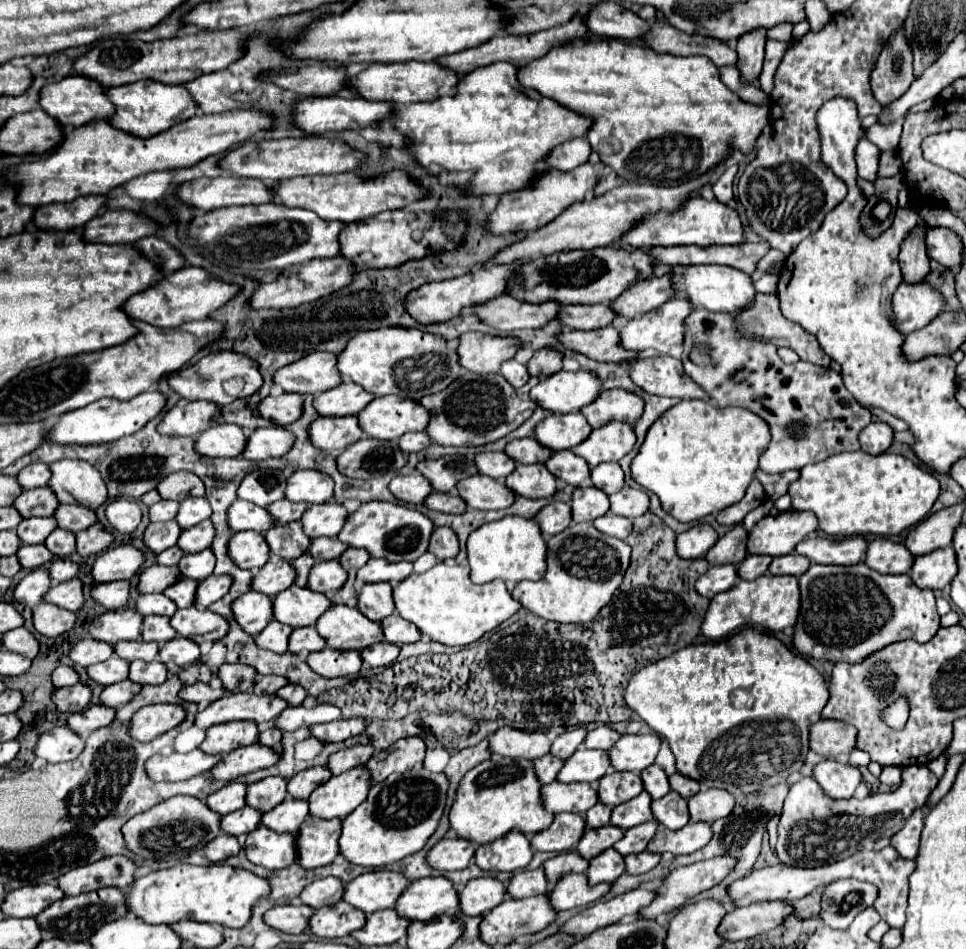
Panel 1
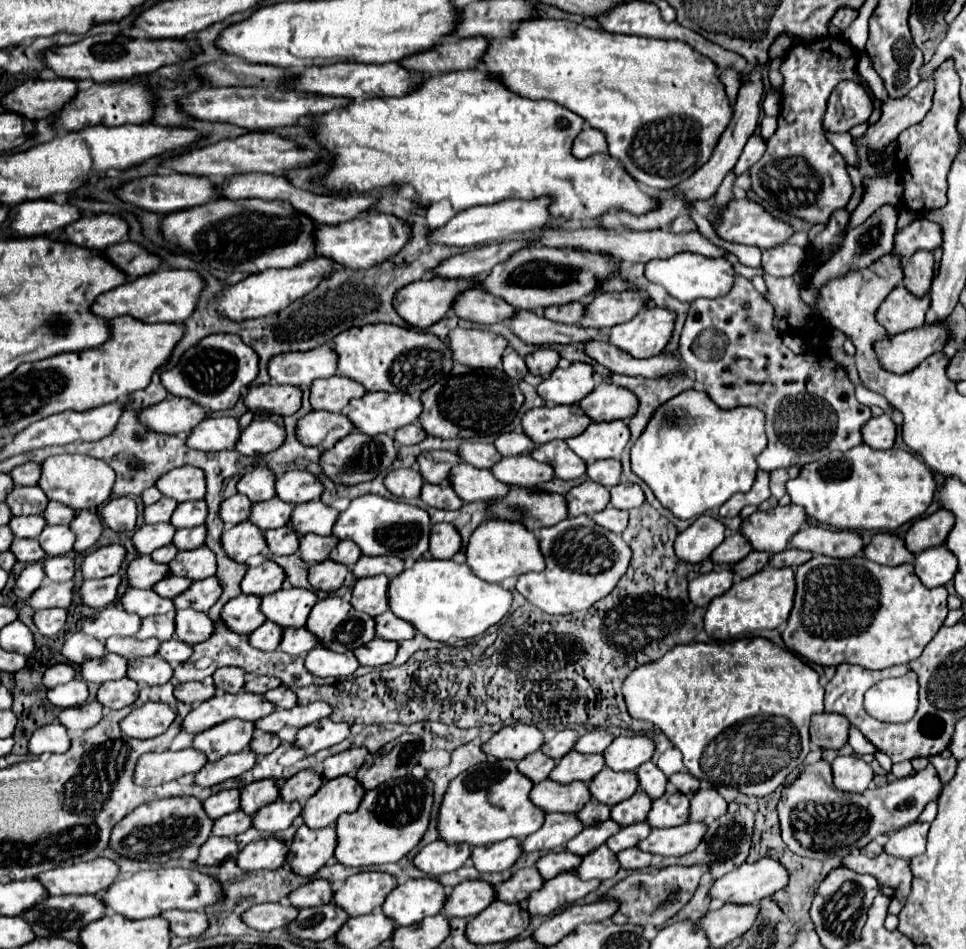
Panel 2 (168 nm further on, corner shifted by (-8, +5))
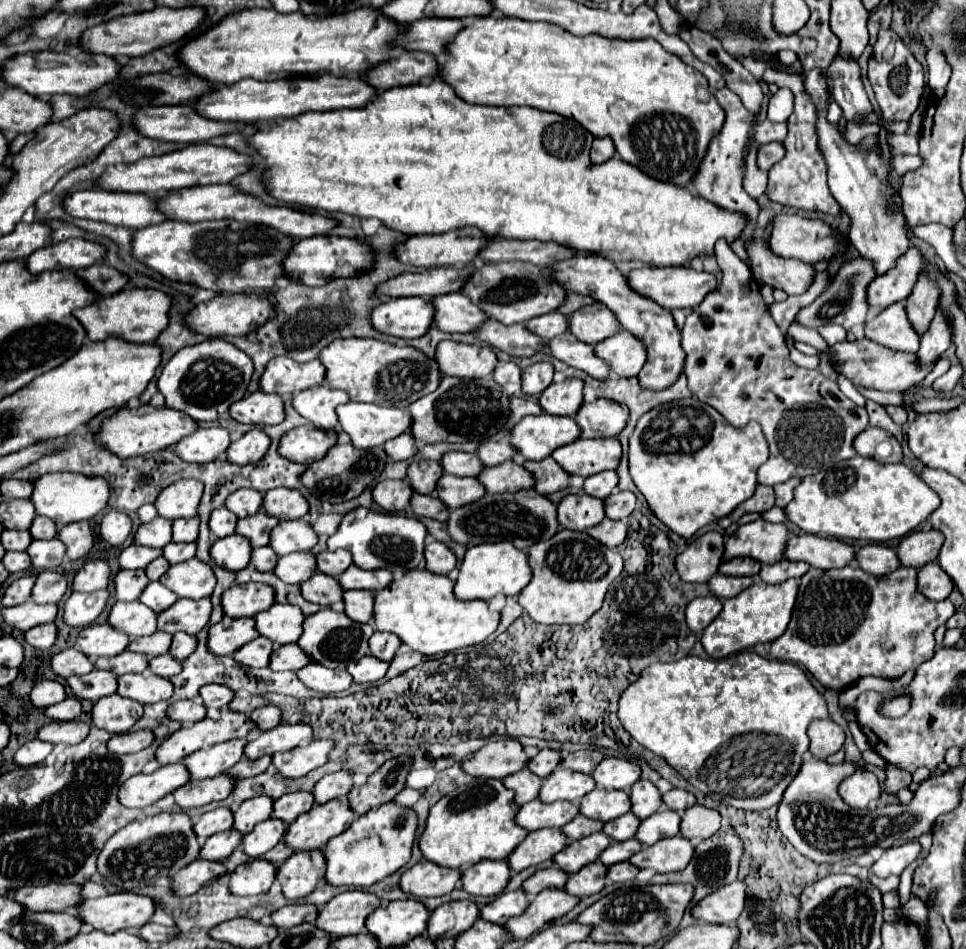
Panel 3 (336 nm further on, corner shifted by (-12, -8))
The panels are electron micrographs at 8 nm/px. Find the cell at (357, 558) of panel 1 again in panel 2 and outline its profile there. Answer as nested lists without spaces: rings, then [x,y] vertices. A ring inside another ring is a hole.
[[[341,540],[341,542],[337,544],[337,548],[333,548],[333,552],[331,552],[329,558],[333,558],[333,560],[339,562],[339,564],[345,564],[345,566],[351,570],[353,564],[361,558],[361,550],[359,550],[357,544],[353,544],[351,540]]]

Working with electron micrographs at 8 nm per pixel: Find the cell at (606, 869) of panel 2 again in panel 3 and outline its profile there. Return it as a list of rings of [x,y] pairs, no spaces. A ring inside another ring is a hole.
[[[593,861],[569,877],[565,891],[577,897],[587,897],[599,893],[605,887],[605,883],[607,883],[607,865],[603,865],[601,861]]]

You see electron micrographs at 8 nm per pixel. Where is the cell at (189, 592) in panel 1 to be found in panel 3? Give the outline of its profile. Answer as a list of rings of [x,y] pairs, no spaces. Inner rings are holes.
[[[153,581],[153,583],[147,585],[145,593],[141,593],[141,599],[139,599],[139,601],[145,603],[147,607],[151,607],[153,611],[161,613],[161,611],[169,609],[177,599],[179,599],[179,597],[177,597],[173,591],[165,589],[165,585],[161,585],[159,581]]]

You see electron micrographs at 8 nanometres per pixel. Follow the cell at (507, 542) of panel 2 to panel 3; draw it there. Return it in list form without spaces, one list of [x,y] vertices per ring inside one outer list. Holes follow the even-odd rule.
[[[511,541],[481,543],[481,545],[467,549],[465,559],[459,567],[455,595],[463,601],[493,599],[497,593],[517,595],[531,581],[531,575],[533,575],[533,571],[529,567],[529,555],[521,549],[517,549]]]

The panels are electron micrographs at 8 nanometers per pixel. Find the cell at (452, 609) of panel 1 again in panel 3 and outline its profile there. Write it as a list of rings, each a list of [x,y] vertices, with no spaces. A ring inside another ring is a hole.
[[[413,569],[403,579],[393,581],[387,589],[375,593],[375,627],[395,633],[413,651],[423,655],[451,653],[463,647],[479,645],[499,627],[501,613],[491,611],[483,599],[461,601],[453,593],[455,581],[447,575]]]

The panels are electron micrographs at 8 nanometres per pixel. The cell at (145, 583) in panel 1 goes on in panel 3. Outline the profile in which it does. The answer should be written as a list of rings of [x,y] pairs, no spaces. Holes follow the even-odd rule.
[[[143,569],[119,571],[119,575],[115,577],[117,601],[137,601],[149,583],[151,581]]]

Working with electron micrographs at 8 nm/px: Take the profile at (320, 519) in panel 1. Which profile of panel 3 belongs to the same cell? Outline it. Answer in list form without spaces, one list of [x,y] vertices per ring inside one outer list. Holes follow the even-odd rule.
[[[281,521],[277,529],[273,529],[271,547],[277,555],[289,555],[293,551],[311,551],[317,545],[319,537],[307,521]]]

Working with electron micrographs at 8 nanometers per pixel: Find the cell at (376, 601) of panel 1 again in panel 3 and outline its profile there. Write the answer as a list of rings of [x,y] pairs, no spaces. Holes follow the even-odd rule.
[[[345,591],[343,601],[345,601],[345,613],[357,623],[371,623],[373,621],[373,599],[375,595],[371,591]]]

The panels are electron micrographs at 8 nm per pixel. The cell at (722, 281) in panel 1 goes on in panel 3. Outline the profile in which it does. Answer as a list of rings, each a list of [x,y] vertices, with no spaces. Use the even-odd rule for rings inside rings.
[[[643,267],[635,269],[627,275],[637,293],[643,293],[645,297],[651,297],[665,309],[693,309],[697,307],[705,295],[717,291],[719,281],[715,275],[707,271],[697,271],[691,267]]]

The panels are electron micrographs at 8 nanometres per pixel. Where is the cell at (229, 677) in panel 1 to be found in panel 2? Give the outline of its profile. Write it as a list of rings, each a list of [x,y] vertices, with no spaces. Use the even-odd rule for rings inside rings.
[[[219,668],[217,672],[213,672],[213,684],[221,692],[237,694],[239,690],[243,690],[245,684],[243,676],[245,672],[241,668]]]

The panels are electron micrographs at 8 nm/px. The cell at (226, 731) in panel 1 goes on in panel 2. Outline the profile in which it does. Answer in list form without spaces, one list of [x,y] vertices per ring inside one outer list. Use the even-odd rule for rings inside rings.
[[[227,720],[211,730],[205,730],[193,738],[193,748],[199,752],[205,752],[207,762],[219,760],[227,754],[241,752],[243,748],[249,746],[253,738],[253,724],[243,722],[243,720]]]

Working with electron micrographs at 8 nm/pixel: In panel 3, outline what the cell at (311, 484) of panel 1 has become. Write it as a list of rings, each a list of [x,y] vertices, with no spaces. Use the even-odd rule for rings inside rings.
[[[277,487],[265,493],[263,509],[281,521],[301,519],[309,513],[309,501],[297,489]]]

